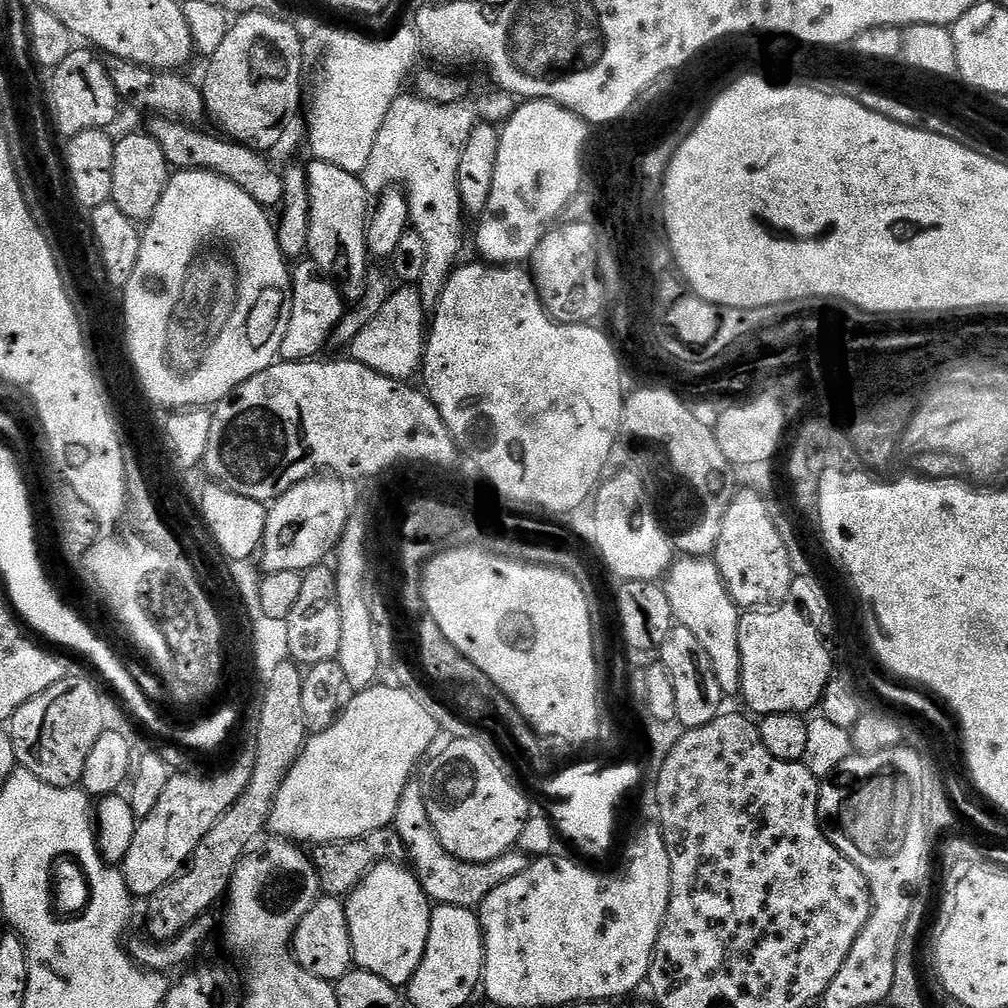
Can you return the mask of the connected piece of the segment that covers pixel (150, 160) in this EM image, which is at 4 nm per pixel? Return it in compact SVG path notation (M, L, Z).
M147 131L132 132L116 140L111 203L116 204L126 218L137 222L151 220L158 210L158 202L162 202L162 194L166 194L169 179L170 165L166 154L162 154L162 146Z

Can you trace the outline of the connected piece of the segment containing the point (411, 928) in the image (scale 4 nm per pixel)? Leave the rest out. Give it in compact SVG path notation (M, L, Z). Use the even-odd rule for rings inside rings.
M400 862L375 864L347 897L344 909L350 922L355 967L378 974L378 978L390 982L398 990L403 989L414 970L418 970L418 962L422 962L433 910L416 873Z

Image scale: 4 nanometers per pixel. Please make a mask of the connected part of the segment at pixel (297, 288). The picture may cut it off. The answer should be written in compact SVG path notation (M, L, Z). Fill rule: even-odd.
M314 262L300 264L291 269L292 313L290 326L286 326L286 338L282 338L280 360L311 360L319 357L324 347L329 347L332 331L346 311L346 301L331 279L322 278L320 267Z

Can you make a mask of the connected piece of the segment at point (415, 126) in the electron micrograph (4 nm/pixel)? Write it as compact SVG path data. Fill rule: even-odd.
M419 94L411 95L397 96L390 106L390 114L386 114L386 122L382 122L378 138L374 138L374 151L370 154L370 162L366 162L363 172L359 173L359 178L369 194L381 194L388 188L399 186L407 196L411 231L417 232L422 242L426 242L426 266L422 269L418 287L424 307L432 310L440 301L446 282L462 260L460 251L464 248L466 213L458 194L458 161L462 158L466 138L470 138L470 130L474 130L478 117L475 103L467 99L455 100L453 104L439 104L433 100L426 100Z

